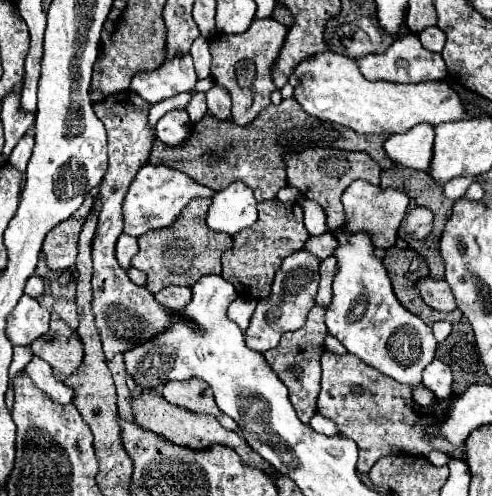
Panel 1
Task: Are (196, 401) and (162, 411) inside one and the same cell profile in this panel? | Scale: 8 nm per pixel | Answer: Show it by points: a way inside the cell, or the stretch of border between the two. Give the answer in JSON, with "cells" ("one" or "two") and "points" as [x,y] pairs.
{"cells":"two","points":[[162,394],[164,400],[167,400],[171,405],[182,407],[187,409],[187,411],[191,411],[191,413],[215,417],[225,429],[236,432]]}

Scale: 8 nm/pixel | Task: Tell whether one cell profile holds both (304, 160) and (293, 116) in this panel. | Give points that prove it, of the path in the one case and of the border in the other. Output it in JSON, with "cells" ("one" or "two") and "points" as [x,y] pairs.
{"cells":"two","points":[[288,184],[283,155],[290,152],[299,152],[312,146],[367,153],[382,167],[382,170]]}

